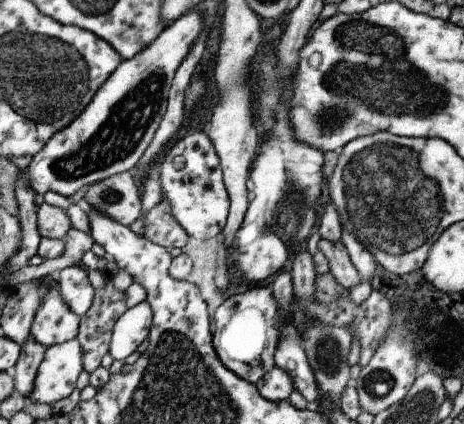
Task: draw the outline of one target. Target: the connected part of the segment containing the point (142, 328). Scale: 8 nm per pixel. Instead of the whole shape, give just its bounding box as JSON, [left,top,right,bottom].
[108,300,151,361]

